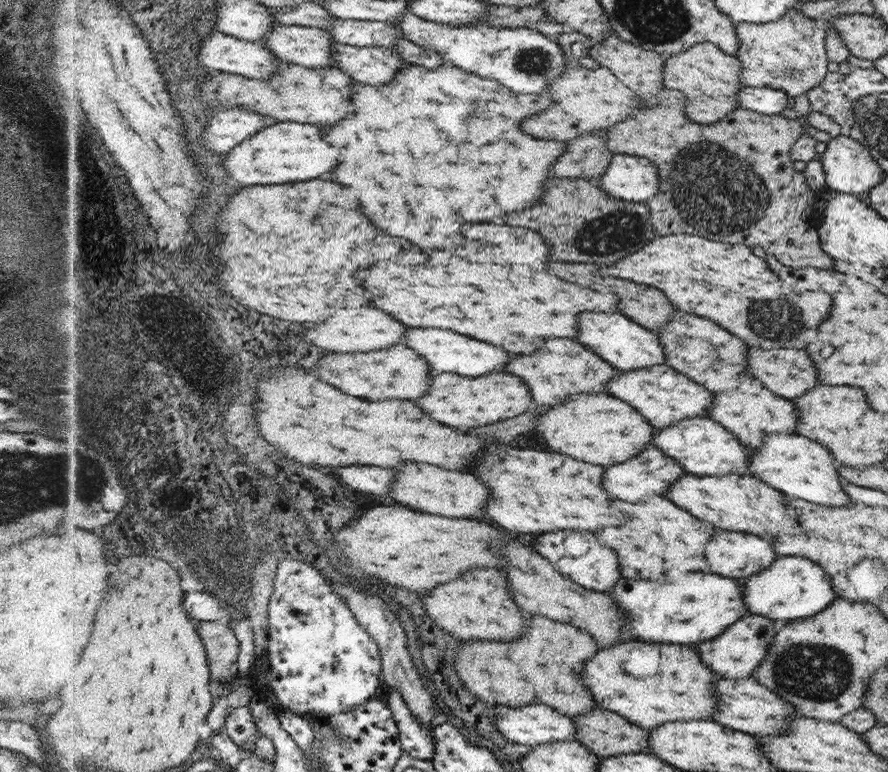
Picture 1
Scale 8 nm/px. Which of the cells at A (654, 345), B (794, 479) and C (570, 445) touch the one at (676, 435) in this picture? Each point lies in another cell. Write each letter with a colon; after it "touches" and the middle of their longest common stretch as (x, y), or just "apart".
A: apart
B: touches (748, 461)
C: touches (653, 436)

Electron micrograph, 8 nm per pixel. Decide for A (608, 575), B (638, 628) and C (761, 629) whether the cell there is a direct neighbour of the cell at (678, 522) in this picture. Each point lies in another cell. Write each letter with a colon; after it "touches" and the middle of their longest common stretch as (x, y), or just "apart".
A: touches (612, 548)
B: touches (643, 579)
C: apart

